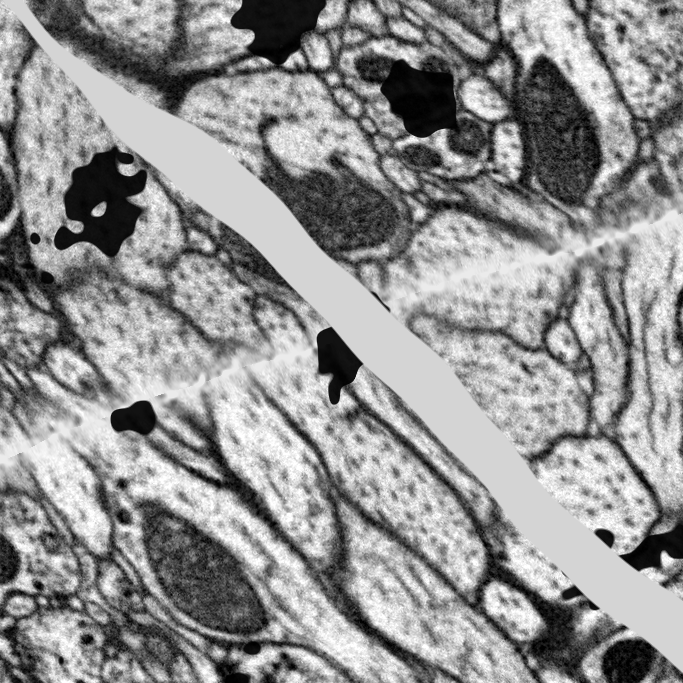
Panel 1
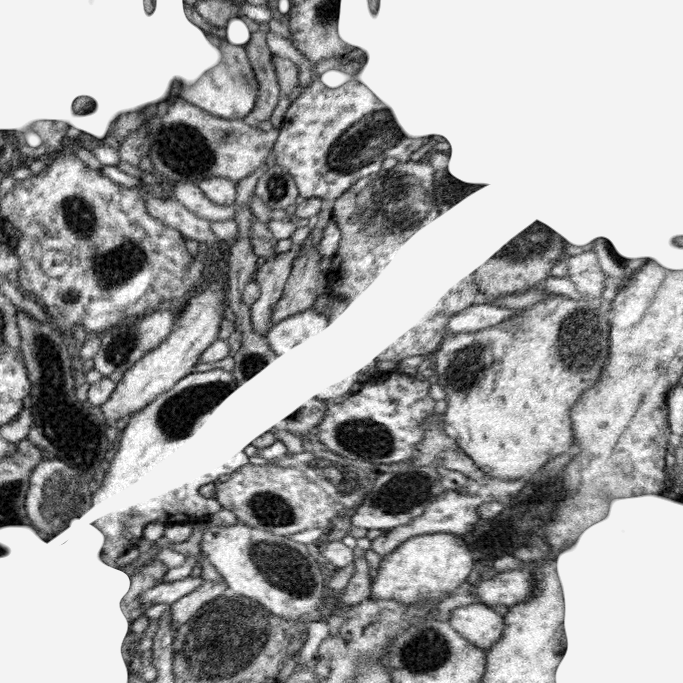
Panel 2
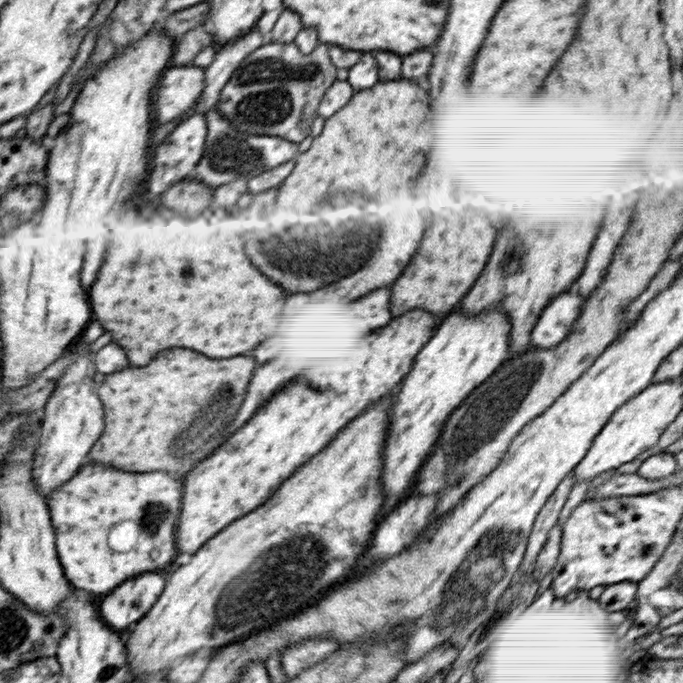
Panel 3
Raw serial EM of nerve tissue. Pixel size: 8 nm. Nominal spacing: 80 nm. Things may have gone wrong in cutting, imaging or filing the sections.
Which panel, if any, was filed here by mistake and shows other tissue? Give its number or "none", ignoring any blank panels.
2

